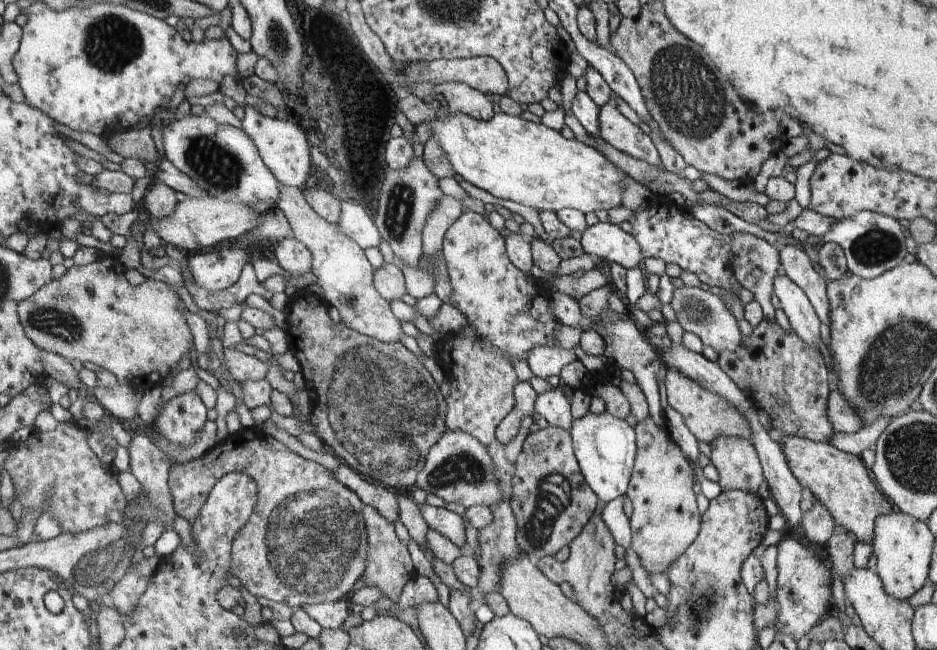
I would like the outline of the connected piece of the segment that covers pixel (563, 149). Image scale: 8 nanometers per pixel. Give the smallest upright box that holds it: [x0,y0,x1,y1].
[428,112,627,215]

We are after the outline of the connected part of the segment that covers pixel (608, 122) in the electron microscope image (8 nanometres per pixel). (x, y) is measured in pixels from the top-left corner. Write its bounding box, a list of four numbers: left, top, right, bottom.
[600,102,661,166]

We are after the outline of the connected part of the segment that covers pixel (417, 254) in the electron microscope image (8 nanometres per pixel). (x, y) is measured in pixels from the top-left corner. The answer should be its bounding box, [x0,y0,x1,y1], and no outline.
[373,158,445,269]

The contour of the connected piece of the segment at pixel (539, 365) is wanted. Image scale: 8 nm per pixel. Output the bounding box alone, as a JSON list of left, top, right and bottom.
[526,346,577,379]

